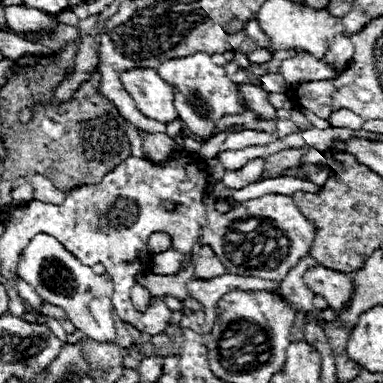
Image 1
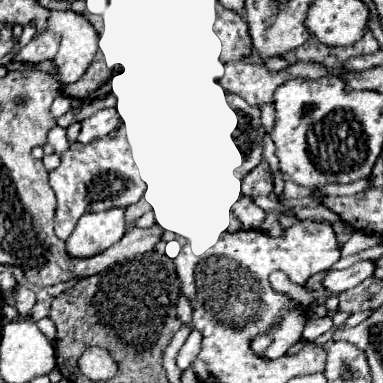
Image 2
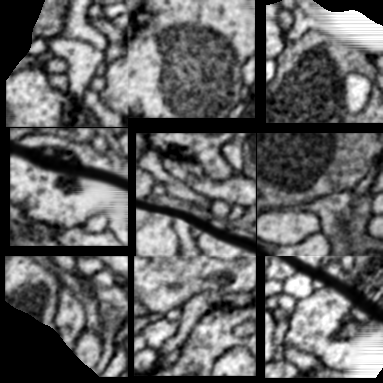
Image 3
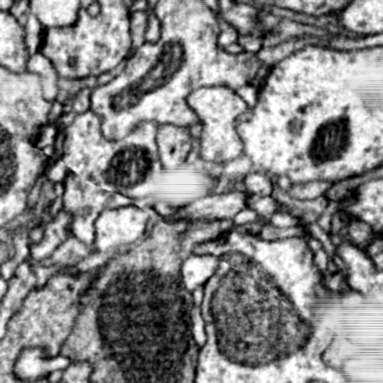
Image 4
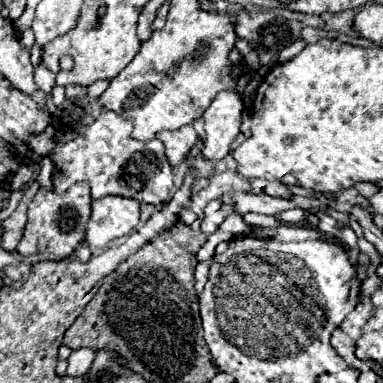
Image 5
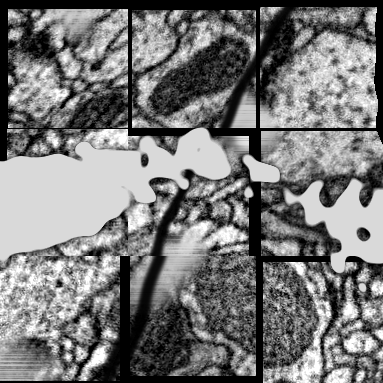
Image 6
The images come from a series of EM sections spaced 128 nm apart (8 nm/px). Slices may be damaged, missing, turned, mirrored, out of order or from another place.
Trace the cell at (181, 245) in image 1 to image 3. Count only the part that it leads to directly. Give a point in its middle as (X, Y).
(178, 66)

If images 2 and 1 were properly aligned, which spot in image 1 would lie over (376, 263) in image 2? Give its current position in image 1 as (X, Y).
(127, 375)

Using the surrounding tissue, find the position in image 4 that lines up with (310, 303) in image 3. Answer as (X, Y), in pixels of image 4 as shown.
(37, 115)

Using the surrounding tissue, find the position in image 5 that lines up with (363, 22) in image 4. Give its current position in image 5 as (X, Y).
(361, 32)

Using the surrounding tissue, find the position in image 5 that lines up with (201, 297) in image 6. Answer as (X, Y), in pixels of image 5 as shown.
(216, 307)

